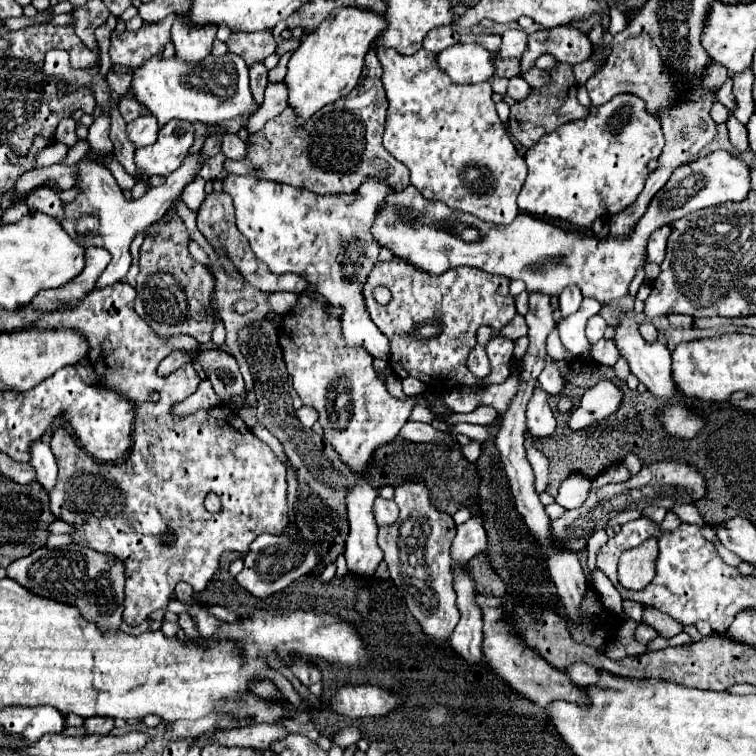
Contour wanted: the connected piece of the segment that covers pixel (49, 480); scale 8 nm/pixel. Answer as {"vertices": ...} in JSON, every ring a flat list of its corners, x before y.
{"vertices":[[39,440,37,444,31,446,31,466,35,468,37,472,37,482,47,490,51,492,55,480,57,480,57,462,55,462,55,456,49,448,49,444,45,444,43,440]]}

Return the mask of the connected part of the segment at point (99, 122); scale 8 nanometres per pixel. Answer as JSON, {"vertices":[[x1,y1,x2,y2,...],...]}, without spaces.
{"vertices":[[105,108,101,112,99,118,95,118,93,126,89,128,89,136,87,140,91,142,91,150,101,154,101,156,109,156,113,152,113,142,109,140,109,108]]}

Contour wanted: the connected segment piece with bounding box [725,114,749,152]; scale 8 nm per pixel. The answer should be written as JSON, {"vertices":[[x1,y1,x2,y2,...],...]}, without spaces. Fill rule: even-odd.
{"vertices":[[729,114,729,118,727,118,725,124,727,124,727,130,729,130,729,140,731,140,731,144,733,144,739,152,745,152,745,150,749,148,749,144,747,144,747,128,745,128,745,124,737,122,733,114]]}

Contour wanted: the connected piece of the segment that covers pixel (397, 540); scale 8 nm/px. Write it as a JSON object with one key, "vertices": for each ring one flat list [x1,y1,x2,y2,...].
{"vertices":[[405,482,395,488,395,504,401,510,397,522,379,528,379,548,385,554,391,580,401,590,421,630,433,640,447,640,459,622,449,556,455,524,449,514,439,512,429,502,429,490,421,482]]}

